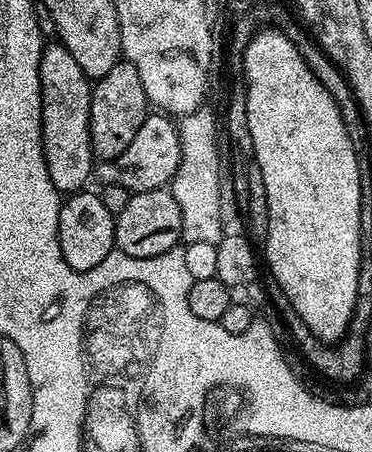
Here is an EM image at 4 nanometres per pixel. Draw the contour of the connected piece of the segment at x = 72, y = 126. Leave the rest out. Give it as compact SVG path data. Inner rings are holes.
M52 41L47 44L42 53L40 62L40 88L44 104L42 105L42 145L46 157L46 169L50 173L50 181L61 193L75 193L85 190L89 186L88 178L94 175L94 156L92 142L90 141L90 101L92 100L93 84L82 73L78 61L70 57L63 43Z

